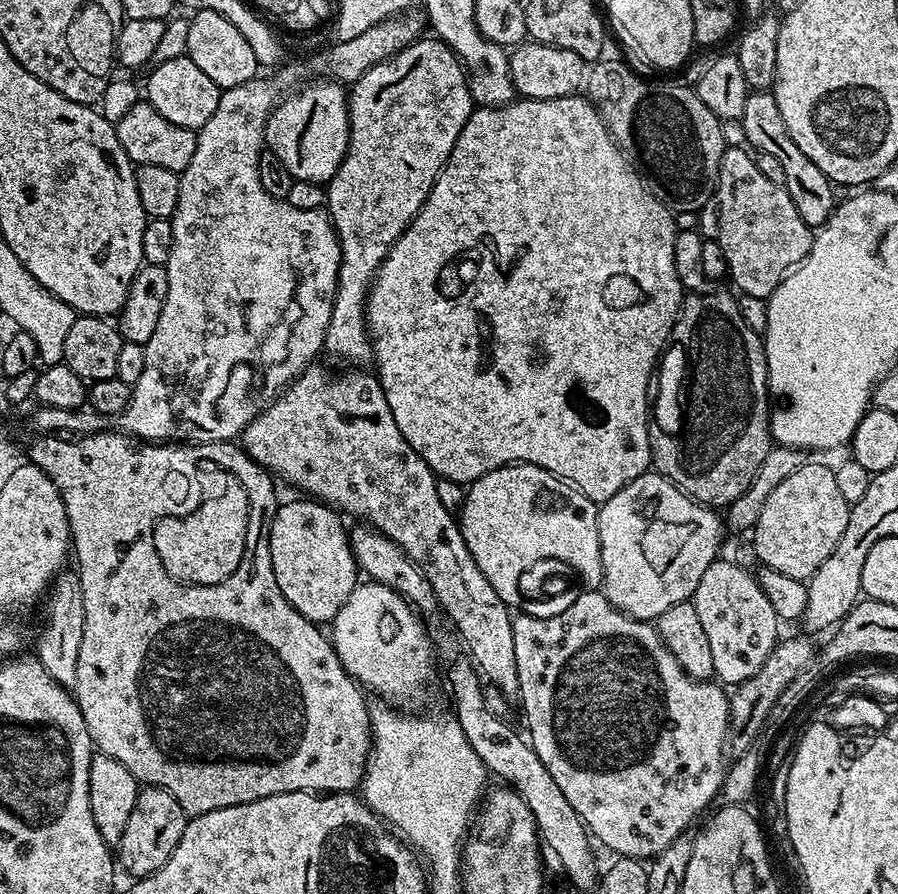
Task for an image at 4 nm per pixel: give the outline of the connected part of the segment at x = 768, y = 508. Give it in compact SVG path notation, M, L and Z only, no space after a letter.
M805 462L771 492L766 506L762 506L762 514L758 514L750 539L761 560L759 563L789 578L807 582L814 570L834 554L834 546L838 546L838 538L846 530L849 511L846 498L838 491L835 471L824 464Z

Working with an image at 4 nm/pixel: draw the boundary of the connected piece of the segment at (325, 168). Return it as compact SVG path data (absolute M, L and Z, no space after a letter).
M312 82L293 91L270 114L264 126L264 138L267 151L282 158L286 170L290 170L295 180L327 185L348 153L348 97L345 89L335 82Z

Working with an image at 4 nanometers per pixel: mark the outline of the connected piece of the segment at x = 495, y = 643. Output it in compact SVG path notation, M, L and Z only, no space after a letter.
M320 362L309 364L267 408L263 408L244 427L242 447L251 460L256 460L263 468L268 469L273 477L279 478L281 481L284 479L286 483L293 484L296 488L301 488L304 491L301 493L335 508L341 513L349 512L350 515L357 516L357 521L363 522L365 525L371 525L380 531L382 535L385 535L386 538L392 539L412 560L414 566L422 572L426 581L430 582L430 586L433 587L433 592L439 604L439 611L444 616L445 614L448 615L449 622L456 627L456 632L460 635L461 642L468 647L466 649L467 655L478 669L479 675L487 683L498 686L498 690L502 695L509 698L519 697L518 662L514 658L514 630L512 629L512 616L510 615L509 605L504 604L502 598L498 598L498 593L494 591L494 586L490 586L490 582L486 582L486 574L482 574L482 570L478 570L478 562L474 562L474 558L470 558L470 550L466 550L466 542L460 533L457 517L450 510L446 510L446 506L442 506L442 501L438 498L438 486L436 485L438 477L436 473L430 470L430 466L426 466L426 462L412 449L410 442L406 442L406 438L402 438L402 434L398 430L398 422L394 422L394 414L386 402L386 394L382 390L379 379L372 374L367 376L368 374L364 370L344 370L341 376L335 376L330 369L323 368Z

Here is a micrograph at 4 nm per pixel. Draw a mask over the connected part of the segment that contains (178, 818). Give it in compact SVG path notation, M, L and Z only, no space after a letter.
M141 787L134 798L134 810L130 810L126 830L122 830L118 845L119 867L123 871L125 868L132 878L154 874L170 858L174 846L178 846L189 819L188 813L178 806L178 798L174 798L174 794L165 788Z

